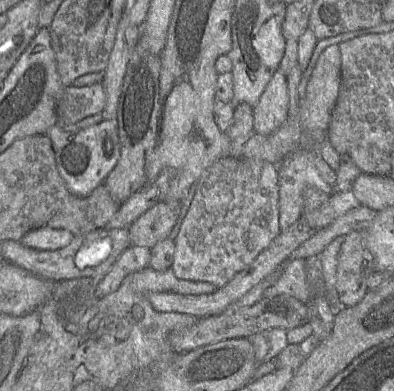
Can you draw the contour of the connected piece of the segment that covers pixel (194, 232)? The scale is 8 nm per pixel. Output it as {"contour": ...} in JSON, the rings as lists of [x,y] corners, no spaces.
{"contour":[[[242,156],[222,157],[202,174],[175,242],[171,266],[179,279],[224,287],[250,266],[281,232],[279,164]]]}

